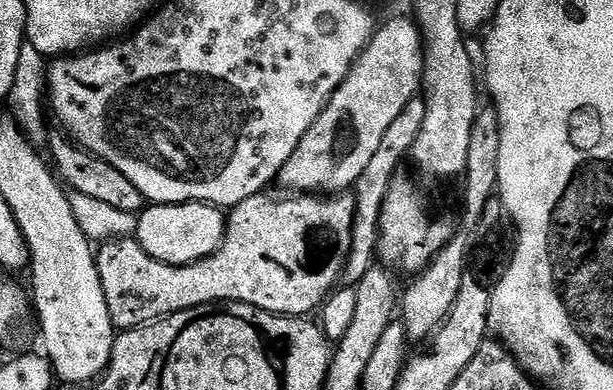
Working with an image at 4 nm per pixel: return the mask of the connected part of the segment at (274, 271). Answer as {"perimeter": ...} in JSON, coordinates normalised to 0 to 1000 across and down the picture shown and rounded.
{"perimeter":[[[436,492],[416,495],[395,521],[377,528],[369,546],[365,618],[357,638],[351,638],[341,659],[318,669],[308,679],[274,679],[268,669],[251,664],[228,628],[220,605],[189,608],[184,618],[171,618],[157,649],[160,705],[166,715],[166,746],[173,746],[173,787],[179,787],[179,818],[191,846],[223,844],[228,833],[245,833],[264,813],[276,813],[305,792],[320,792],[325,782],[351,782],[369,772],[387,772],[396,782],[413,782],[418,792],[432,792],[460,813],[494,813],[507,805],[507,792],[520,795],[538,754],[550,738],[548,718],[556,718],[561,685],[568,674],[568,649],[574,638],[574,574],[581,559],[581,510],[574,500],[463,500],[470,505],[437,505]]]}

